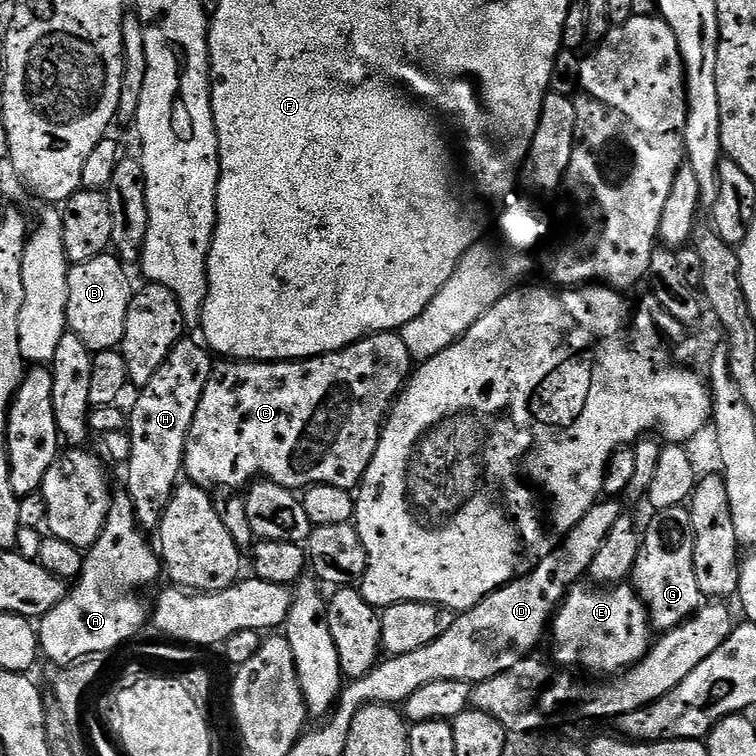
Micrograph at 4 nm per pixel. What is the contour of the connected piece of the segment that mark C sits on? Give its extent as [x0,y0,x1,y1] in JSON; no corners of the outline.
[183,331,413,490]

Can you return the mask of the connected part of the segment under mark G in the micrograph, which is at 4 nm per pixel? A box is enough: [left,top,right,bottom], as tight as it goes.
[630,507,702,633]

